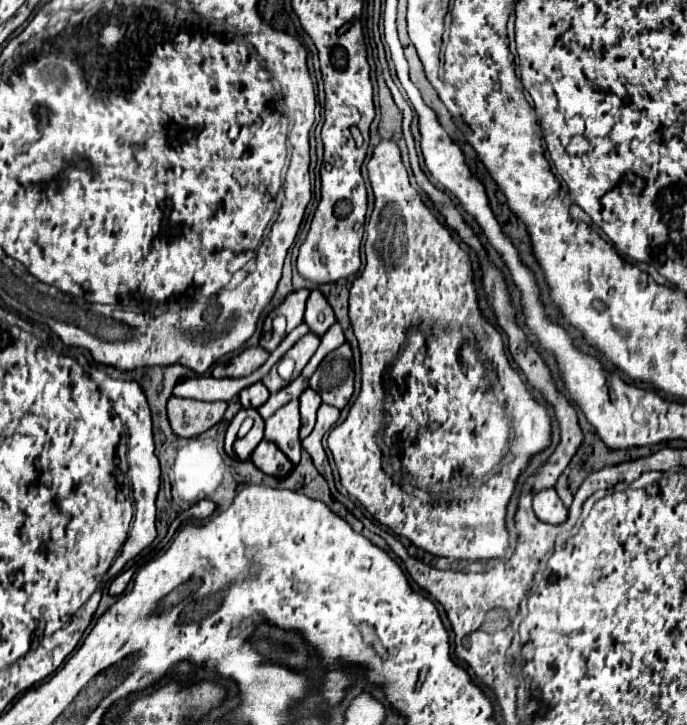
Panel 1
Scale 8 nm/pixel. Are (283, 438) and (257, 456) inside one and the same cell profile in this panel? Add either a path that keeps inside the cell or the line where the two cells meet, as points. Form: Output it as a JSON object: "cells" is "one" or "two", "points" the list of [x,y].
{"cells":"two","points":[[264,439],[274,442],[286,454],[290,462],[295,465]]}

